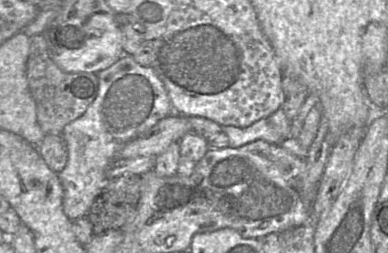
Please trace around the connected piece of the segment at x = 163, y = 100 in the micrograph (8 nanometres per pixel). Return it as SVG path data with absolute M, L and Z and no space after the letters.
M124 54L110 67L99 71L97 77L98 92L94 101L81 117L66 125L61 133L67 144L68 161L58 176L63 187L63 211L70 220L87 215L95 198L109 182L106 169L116 159L119 150L174 112L165 86L153 68L140 65L131 54Z

